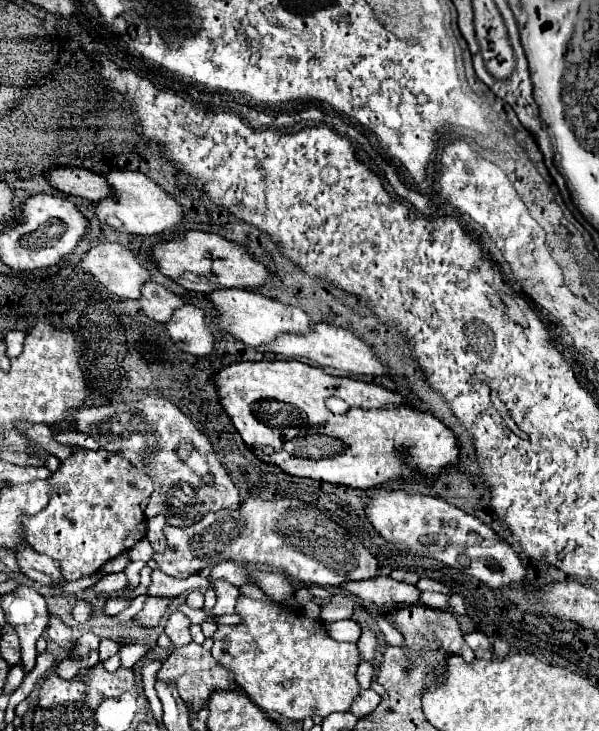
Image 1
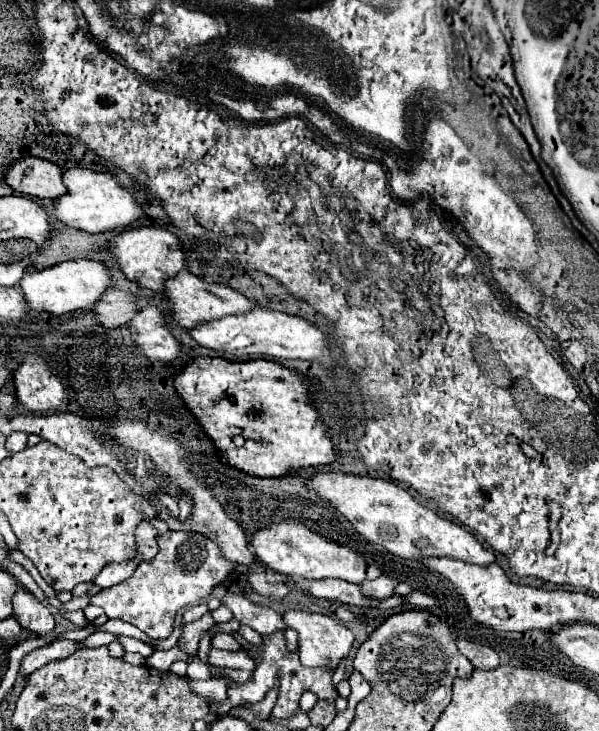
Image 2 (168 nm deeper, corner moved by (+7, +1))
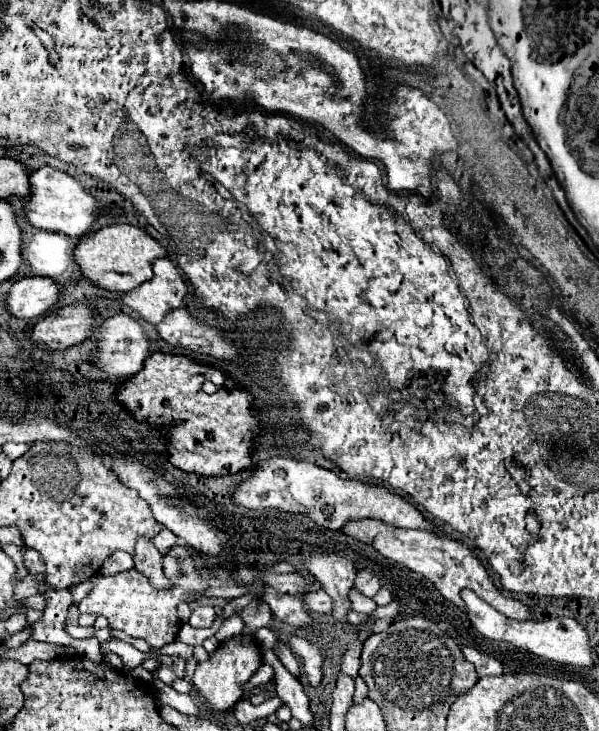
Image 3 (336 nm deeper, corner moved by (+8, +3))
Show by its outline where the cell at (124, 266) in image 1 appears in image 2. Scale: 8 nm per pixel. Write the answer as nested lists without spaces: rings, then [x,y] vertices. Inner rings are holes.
[[[75,259],[53,265],[43,271],[27,271],[21,279],[21,289],[25,293],[25,301],[33,311],[61,315],[77,309],[91,309],[99,297],[109,289],[111,269],[105,263],[91,259]]]

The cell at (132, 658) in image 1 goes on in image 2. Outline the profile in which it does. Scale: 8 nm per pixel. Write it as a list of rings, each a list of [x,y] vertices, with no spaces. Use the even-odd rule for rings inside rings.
[[[173,647],[169,651],[155,651],[149,659],[147,659],[147,665],[149,667],[155,667],[159,671],[169,671],[169,667],[177,661],[177,659],[183,659],[189,663],[189,655],[183,653],[179,647]]]

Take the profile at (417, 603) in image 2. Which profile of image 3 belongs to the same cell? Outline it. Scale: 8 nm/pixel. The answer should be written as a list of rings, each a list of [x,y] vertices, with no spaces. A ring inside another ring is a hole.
[[[394,599],[392,603],[384,605],[384,607],[378,607],[378,611],[372,615],[372,617],[380,617],[380,619],[394,619],[400,611],[400,603]]]

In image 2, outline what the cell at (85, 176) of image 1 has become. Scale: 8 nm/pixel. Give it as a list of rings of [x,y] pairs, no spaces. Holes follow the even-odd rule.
[[[25,157],[9,167],[9,171],[5,173],[5,183],[21,195],[57,199],[65,191],[61,175],[63,169],[53,165],[51,161],[39,157]]]

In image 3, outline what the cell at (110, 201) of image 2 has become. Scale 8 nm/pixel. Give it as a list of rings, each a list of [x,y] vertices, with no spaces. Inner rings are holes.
[[[42,167],[30,175],[30,185],[32,185],[32,195],[28,203],[28,221],[30,225],[46,231],[58,231],[70,237],[84,237],[92,229],[92,221],[102,213],[102,199],[94,197],[84,189],[84,185],[58,169],[52,167]]]

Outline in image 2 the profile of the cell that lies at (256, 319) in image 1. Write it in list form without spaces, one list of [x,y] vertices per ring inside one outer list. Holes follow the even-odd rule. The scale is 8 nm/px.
[[[189,271],[177,273],[171,279],[165,279],[165,287],[163,287],[163,297],[169,303],[169,311],[173,313],[173,321],[177,325],[183,325],[187,329],[195,327],[197,323],[203,321],[213,321],[213,319],[221,319],[227,315],[239,315],[239,313],[247,313],[251,309],[257,309],[261,305],[257,305],[255,301],[239,295],[237,291],[225,287],[225,285],[211,285],[201,281],[199,277],[191,275]]]

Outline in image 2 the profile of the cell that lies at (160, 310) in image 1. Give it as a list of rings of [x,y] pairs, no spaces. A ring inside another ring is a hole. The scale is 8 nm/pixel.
[[[109,289],[109,293],[103,293],[103,297],[93,305],[91,311],[103,327],[115,329],[115,327],[127,325],[131,317],[139,311],[139,305],[133,293]]]

